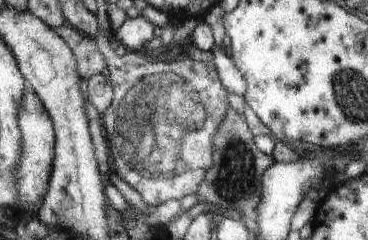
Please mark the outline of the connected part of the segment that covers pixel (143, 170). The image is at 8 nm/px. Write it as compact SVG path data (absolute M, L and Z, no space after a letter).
M101 31L94 40L107 63L113 87L112 103L100 116L114 171L140 193L144 203L152 207L160 208L167 199L181 199L197 193L207 171L214 165L216 130L230 112L226 99L228 93L222 87L222 79L218 79L214 63L194 61L186 55L168 60L161 55L132 51L119 57Z

